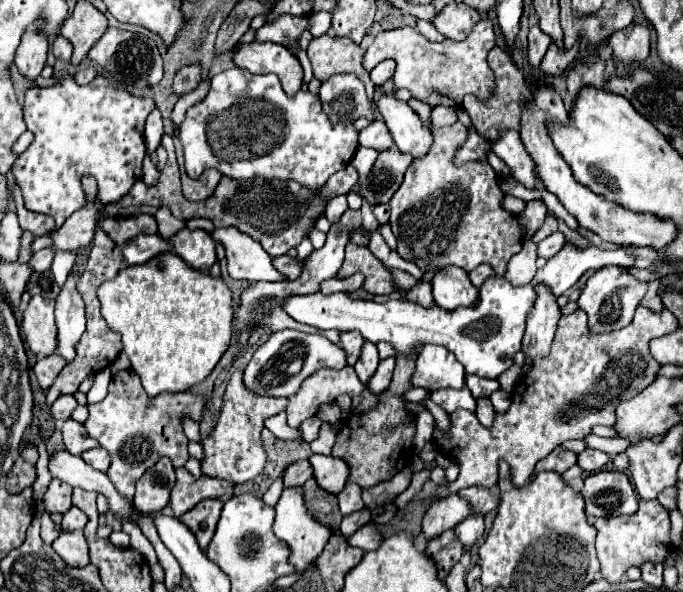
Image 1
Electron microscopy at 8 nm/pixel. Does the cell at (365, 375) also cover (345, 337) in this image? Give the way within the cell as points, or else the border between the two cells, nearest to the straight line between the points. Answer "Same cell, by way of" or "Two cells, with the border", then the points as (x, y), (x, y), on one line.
Two cells, with the border (354, 367), (354, 364), (356, 364), (356, 362), (360, 359), (362, 348), (365, 341)

